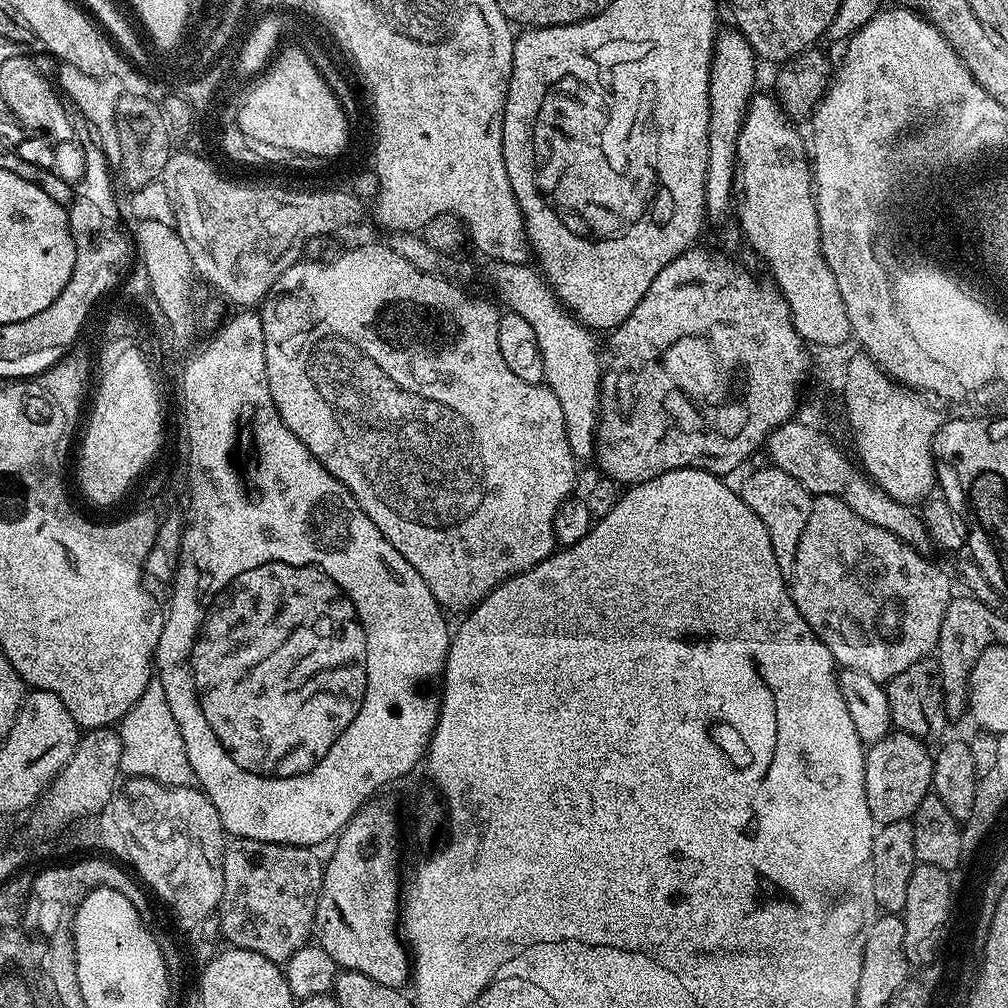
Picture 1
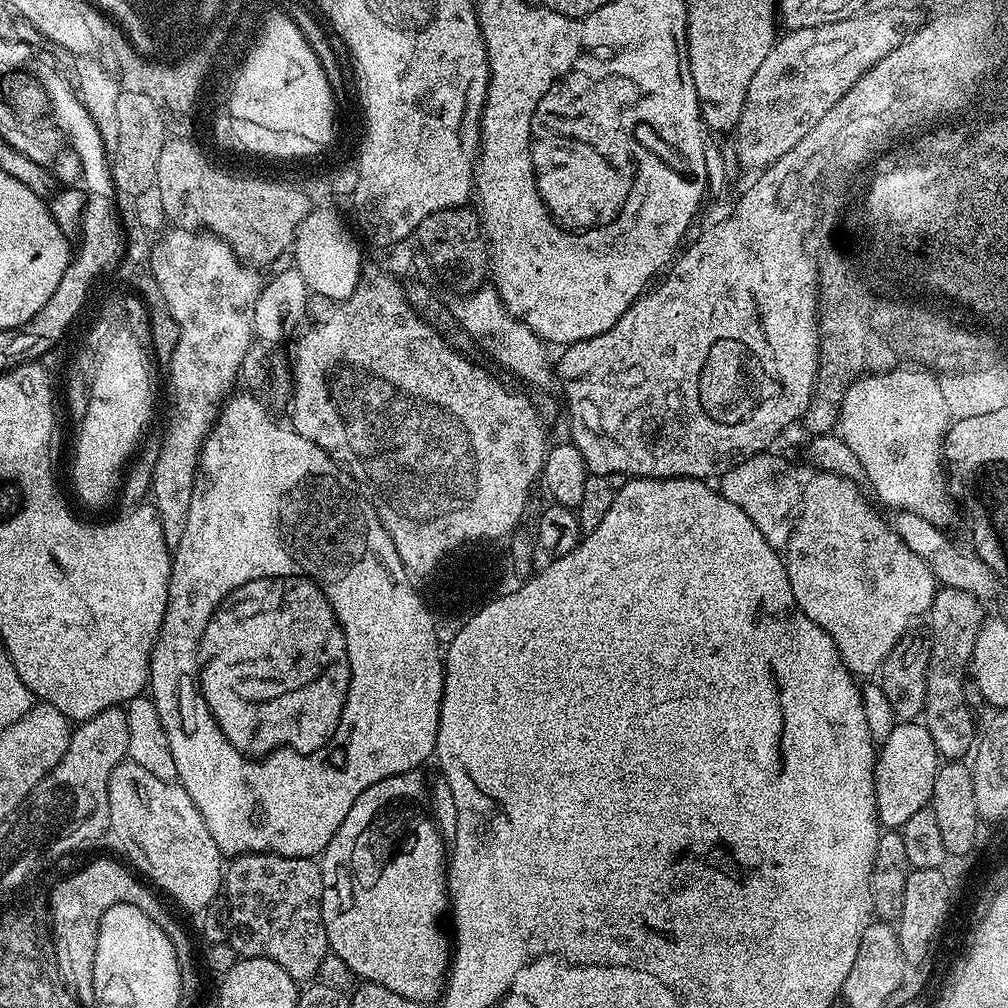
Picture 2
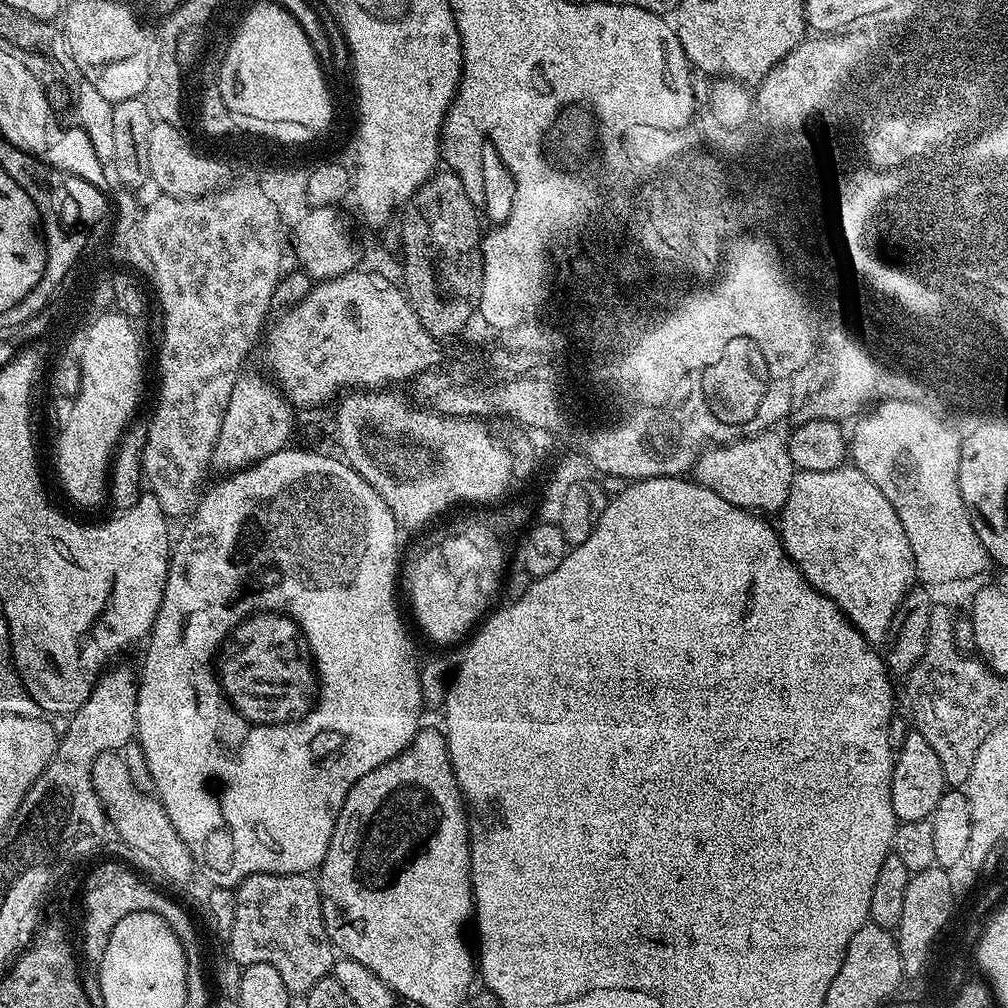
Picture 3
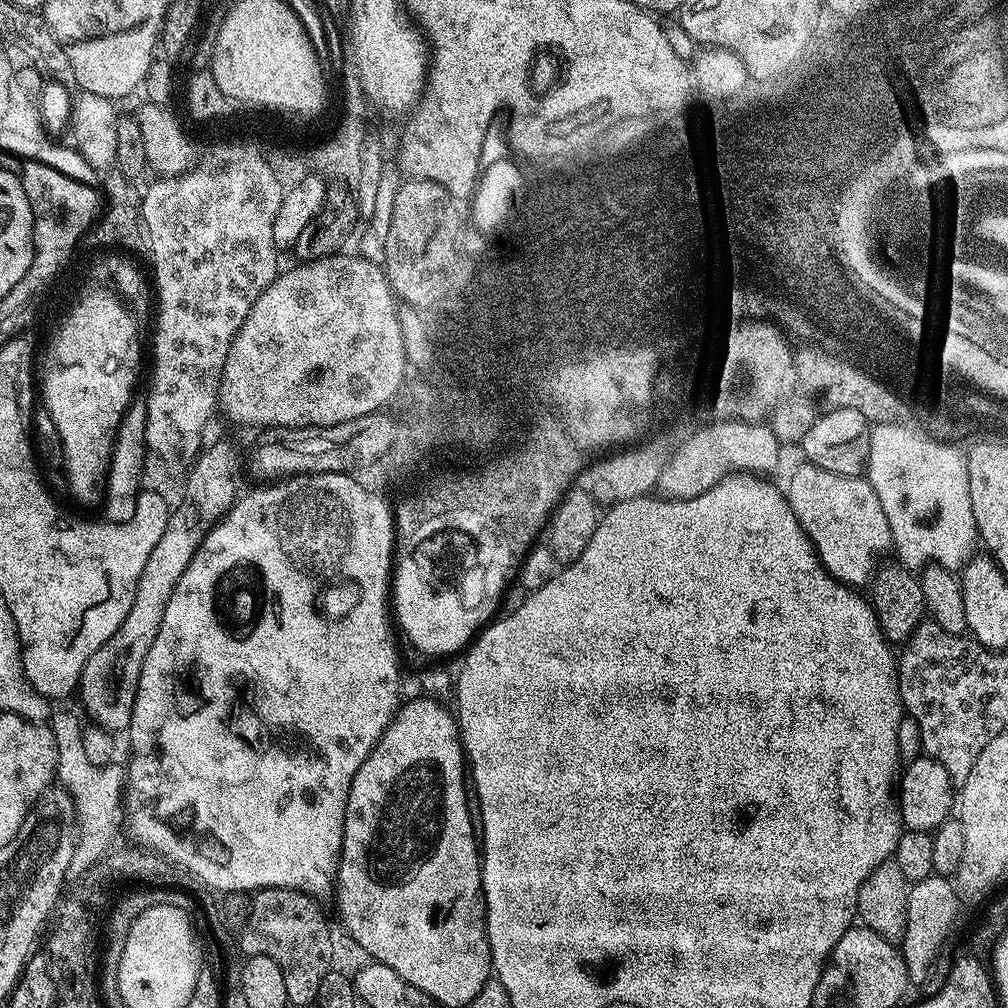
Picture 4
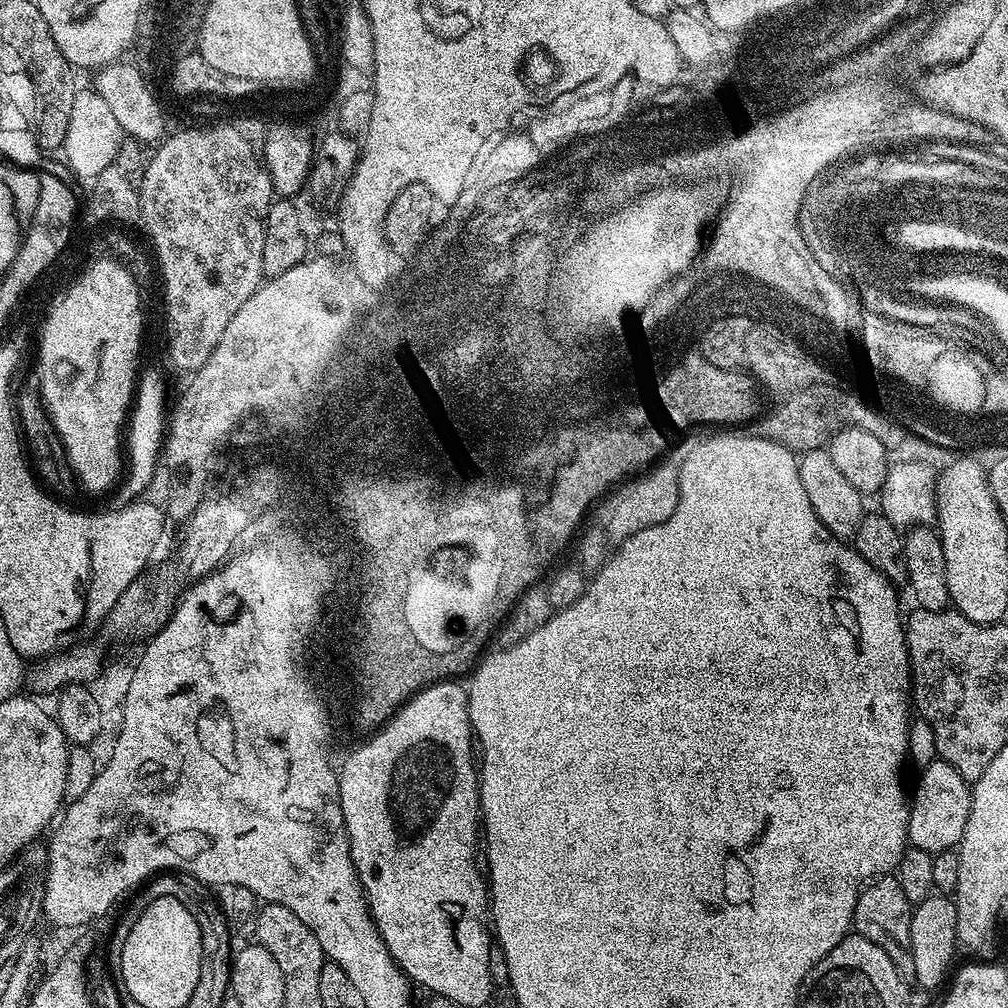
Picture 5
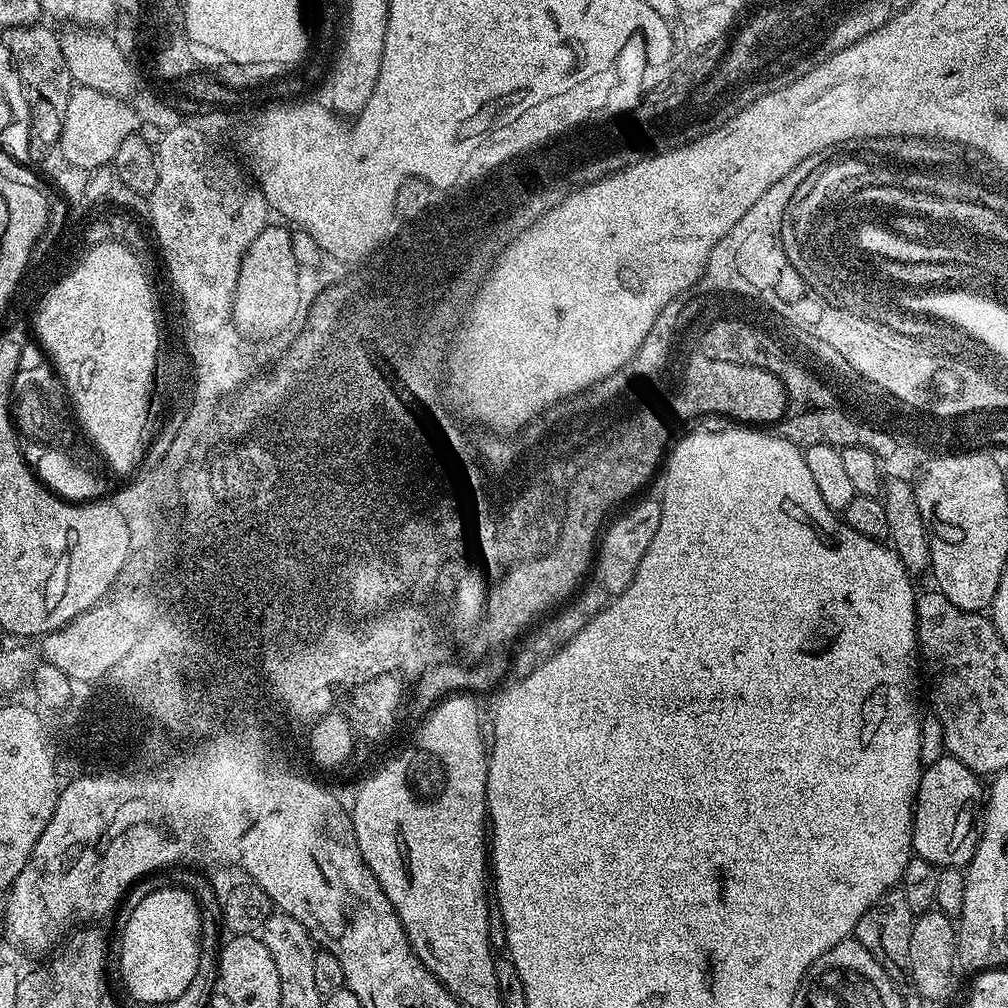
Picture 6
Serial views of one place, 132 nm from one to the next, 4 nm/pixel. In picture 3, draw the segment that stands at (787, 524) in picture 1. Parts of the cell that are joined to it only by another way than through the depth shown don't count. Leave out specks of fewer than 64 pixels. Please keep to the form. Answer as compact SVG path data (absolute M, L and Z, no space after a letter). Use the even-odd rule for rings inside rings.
M769 430L758 436L736 440L733 445L705 448L694 465L696 483L714 490L714 494L718 494L726 502L750 512L779 513L790 494L794 467L785 437L775 434L775 431Z

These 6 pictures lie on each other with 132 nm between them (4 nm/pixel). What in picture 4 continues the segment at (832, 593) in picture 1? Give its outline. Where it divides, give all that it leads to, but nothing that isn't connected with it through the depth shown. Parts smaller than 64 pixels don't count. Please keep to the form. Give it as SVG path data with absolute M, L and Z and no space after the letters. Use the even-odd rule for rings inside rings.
M809 462L801 463L793 470L792 477L788 480L788 488L786 487L788 507L794 510L802 530L810 538L810 542L816 548L818 558L824 563L824 569L835 580L849 586L867 585L878 564L876 555L892 548L890 522L886 522L886 513L882 511L882 502L878 502L878 494L874 494L872 485L863 475L843 476L820 469Z

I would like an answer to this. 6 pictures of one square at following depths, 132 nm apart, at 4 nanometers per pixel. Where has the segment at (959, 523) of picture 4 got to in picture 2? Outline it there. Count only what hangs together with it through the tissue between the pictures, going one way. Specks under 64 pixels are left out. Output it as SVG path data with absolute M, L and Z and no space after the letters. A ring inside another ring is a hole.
M893 366L887 370L873 370L851 384L842 398L838 421L840 439L854 450L854 458L862 462L864 477L867 483L872 483L877 496L896 512L918 514L918 518L926 518L926 522L939 526L948 526L952 520L952 496L948 493L949 481L942 459L944 449L940 446L944 412L944 400L936 384L925 378L915 379L912 373L902 373Z

